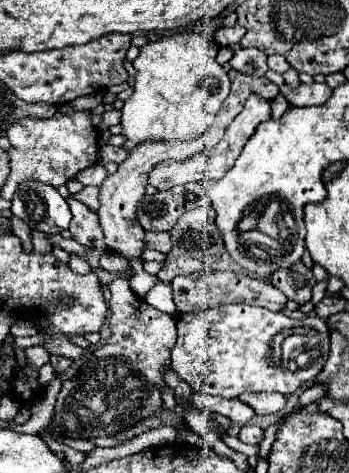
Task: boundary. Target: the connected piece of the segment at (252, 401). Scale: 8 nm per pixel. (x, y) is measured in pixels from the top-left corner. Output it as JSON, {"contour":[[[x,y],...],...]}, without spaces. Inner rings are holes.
{"contour":[[[239,394],[237,396],[241,402],[245,402],[247,406],[251,406],[255,410],[255,414],[263,416],[263,414],[277,414],[285,402],[287,402],[287,396],[285,394]]]}

